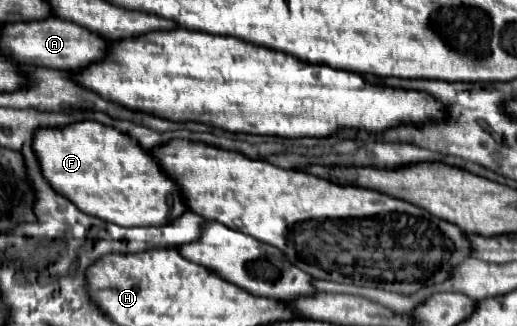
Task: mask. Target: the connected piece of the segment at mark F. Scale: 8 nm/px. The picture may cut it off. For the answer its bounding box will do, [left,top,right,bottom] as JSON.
[33,121,187,227]

